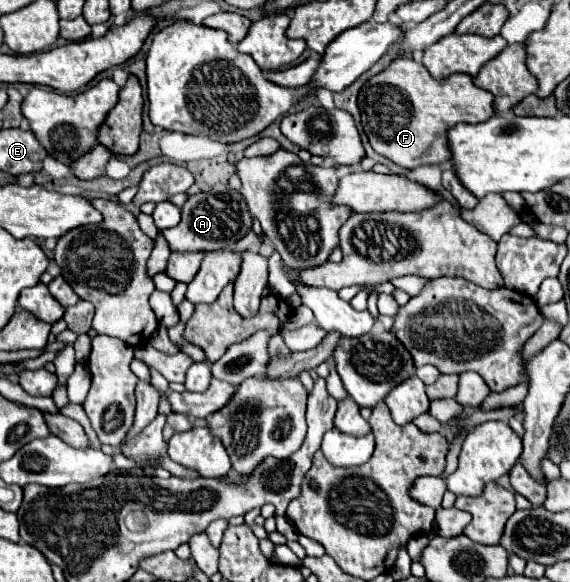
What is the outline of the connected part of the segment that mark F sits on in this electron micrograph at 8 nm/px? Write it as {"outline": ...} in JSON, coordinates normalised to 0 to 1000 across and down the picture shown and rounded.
{"outline":[[[696,98],[675,122],[651,132],[630,156],[633,211],[658,263],[686,273],[711,290],[732,290],[739,284],[774,284],[791,273],[791,253],[784,225],[802,211],[847,211],[868,198],[865,163],[830,143],[826,129],[798,125],[784,136],[760,136],[753,122],[721,98]]]}

